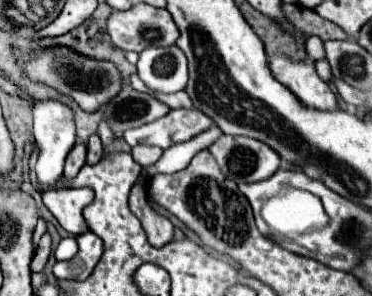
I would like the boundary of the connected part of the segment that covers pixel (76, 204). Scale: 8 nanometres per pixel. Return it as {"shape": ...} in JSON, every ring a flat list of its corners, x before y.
{"shape":[[83,187,70,188,70,190,48,190,42,194,42,200,66,232,78,236,89,230,82,211,94,200,92,189]]}

